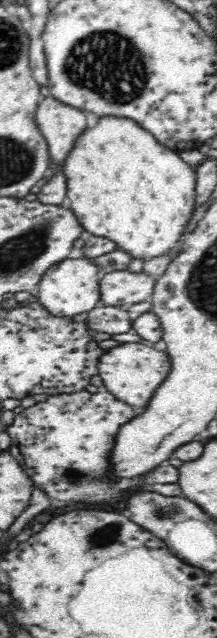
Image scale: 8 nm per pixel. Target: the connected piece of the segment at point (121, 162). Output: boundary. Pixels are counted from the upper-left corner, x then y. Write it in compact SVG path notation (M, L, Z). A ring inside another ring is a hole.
M99 118L96 127L87 128L79 136L65 160L64 172L70 211L77 217L86 235L107 238L117 244L119 251L143 262L165 256L169 249L173 249L197 208L195 167L183 161L176 151L161 145L153 134L131 119Z

